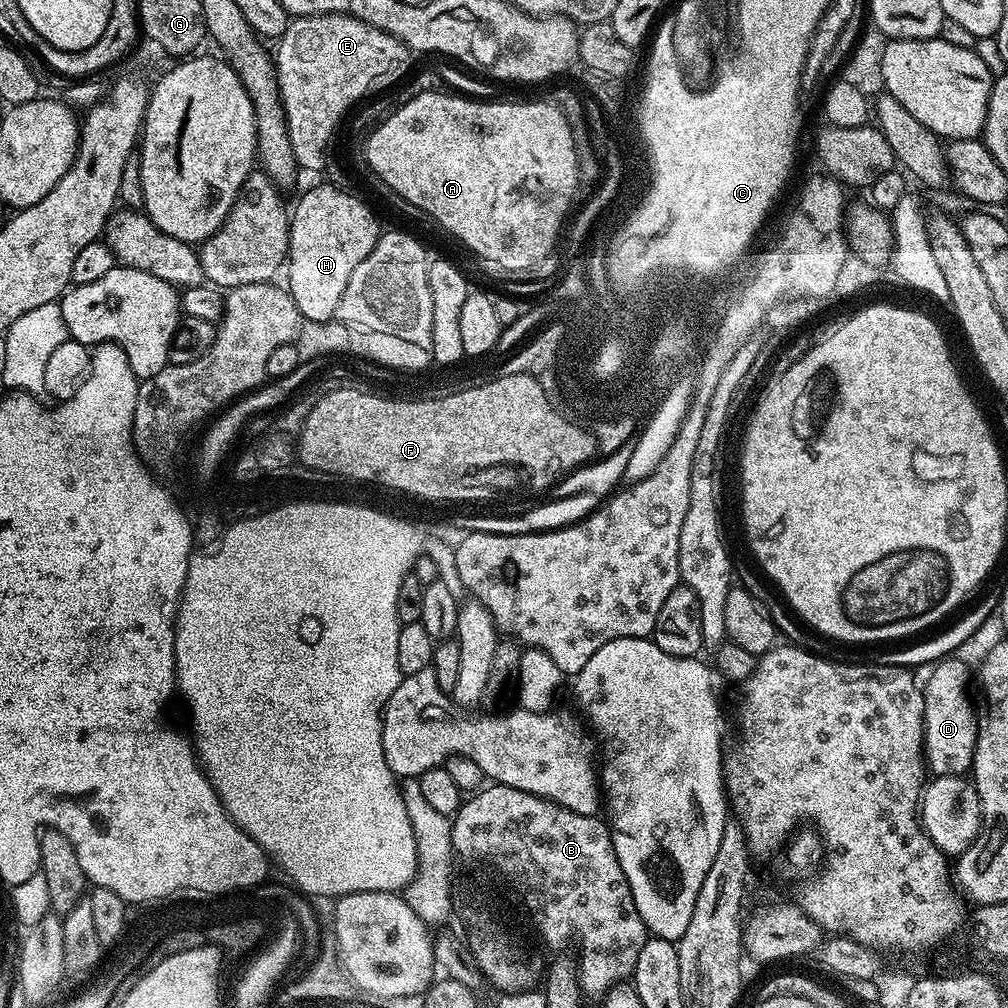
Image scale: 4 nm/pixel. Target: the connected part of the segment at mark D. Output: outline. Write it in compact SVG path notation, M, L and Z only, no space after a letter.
M945 658L931 669L928 681L923 681L924 694L924 762L933 777L964 776L972 767L976 749L976 730L978 727L978 708L968 697L968 668L957 658Z

